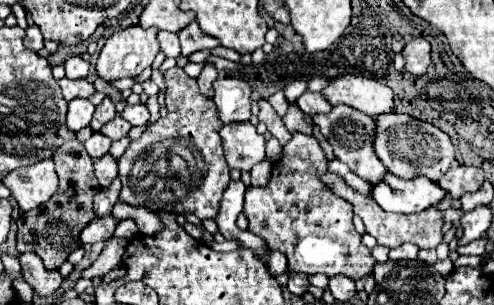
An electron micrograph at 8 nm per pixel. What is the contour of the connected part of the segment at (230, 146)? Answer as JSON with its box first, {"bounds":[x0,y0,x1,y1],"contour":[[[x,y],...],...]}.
{"bounds":[220,123,266,171],"contour":[[[228,123],[220,129],[222,147],[226,155],[226,163],[230,169],[250,171],[256,163],[264,161],[264,145],[266,139],[256,131],[256,127],[246,123]]]}

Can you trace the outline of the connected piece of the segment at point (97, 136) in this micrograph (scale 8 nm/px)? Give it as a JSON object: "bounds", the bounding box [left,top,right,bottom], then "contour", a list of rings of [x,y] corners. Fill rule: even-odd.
{"bounds":[84,133,112,159],"contour":[[[94,133],[94,135],[84,143],[84,147],[86,147],[86,151],[88,151],[88,155],[90,155],[92,159],[98,159],[98,157],[102,157],[102,155],[108,153],[110,143],[112,143],[112,141],[108,141],[108,137],[104,137],[102,133]]]}

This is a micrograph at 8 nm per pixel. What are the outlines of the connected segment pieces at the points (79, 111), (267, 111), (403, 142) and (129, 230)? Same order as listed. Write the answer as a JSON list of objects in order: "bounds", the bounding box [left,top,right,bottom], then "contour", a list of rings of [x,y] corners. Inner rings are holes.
[{"bounds":[68,99,94,133],"contour":[[[88,99],[70,101],[68,103],[68,129],[76,133],[82,127],[88,127],[92,115],[94,115],[94,105]]]},{"bounds":[258,99,292,145],"contour":[[[260,99],[260,113],[258,113],[258,119],[260,119],[262,123],[266,123],[268,131],[280,141],[280,145],[286,145],[286,143],[292,139],[292,133],[284,127],[282,117],[272,109],[272,105],[270,105],[266,99]]]},{"bounds":[374,113,454,183],"contour":[[[388,113],[378,117],[374,149],[390,173],[398,177],[424,175],[434,183],[438,183],[438,179],[448,171],[450,163],[454,161],[454,145],[444,131],[404,113]]]},{"bounds":[114,219,139,239],"contour":[[[126,219],[121,221],[115,231],[114,231],[114,236],[115,237],[120,237],[120,238],[125,238],[125,239],[132,239],[139,233],[139,229],[135,223],[134,220],[132,219]]]}]

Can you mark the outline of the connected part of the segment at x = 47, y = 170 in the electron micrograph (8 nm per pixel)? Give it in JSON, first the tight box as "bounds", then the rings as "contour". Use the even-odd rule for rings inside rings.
{"bounds":[2,159,58,211],"contour":[[[44,159],[30,167],[20,167],[8,173],[2,183],[10,189],[22,211],[40,207],[58,189],[58,175],[52,159]]]}

